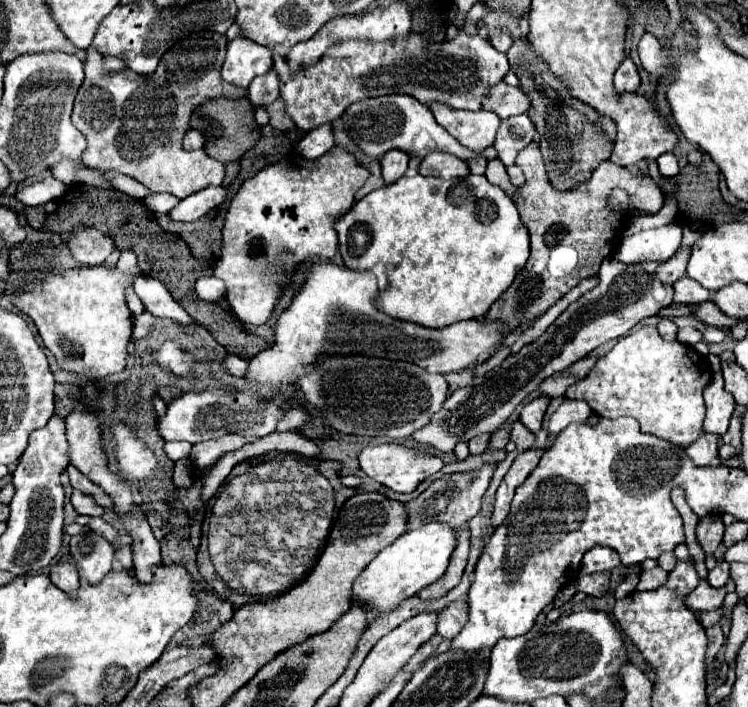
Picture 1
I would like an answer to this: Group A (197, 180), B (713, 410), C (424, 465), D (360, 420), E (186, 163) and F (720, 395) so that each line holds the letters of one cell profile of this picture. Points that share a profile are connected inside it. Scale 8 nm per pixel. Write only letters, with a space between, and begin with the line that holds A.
A E
B F
C
D

